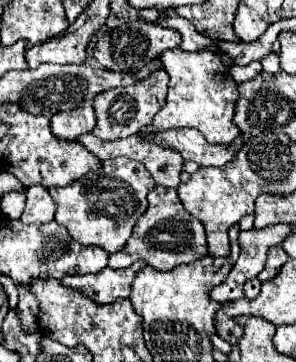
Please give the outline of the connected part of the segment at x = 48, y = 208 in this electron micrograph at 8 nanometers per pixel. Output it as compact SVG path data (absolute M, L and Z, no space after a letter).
M31 186L27 188L27 206L23 210L21 220L25 224L47 224L53 220L55 204L47 188Z

